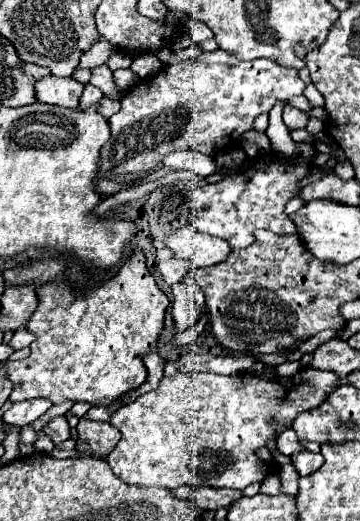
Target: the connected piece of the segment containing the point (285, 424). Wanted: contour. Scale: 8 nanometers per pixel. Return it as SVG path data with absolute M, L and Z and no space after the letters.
M304 367L292 377L264 379L254 373L240 375L214 375L214 373L174 373L172 377L162 377L160 387L146 395L136 397L132 403L120 407L110 419L112 425L122 433L116 449L106 457L110 469L124 481L144 487L166 487L176 489L180 485L208 485L208 487L228 487L246 489L250 483L264 483L266 477L276 475L278 467L272 467L258 457L258 449L266 447L270 439L280 437L292 427L292 421L302 411L312 411L320 407L328 395L338 389L340 377L334 371L320 371L314 367Z

